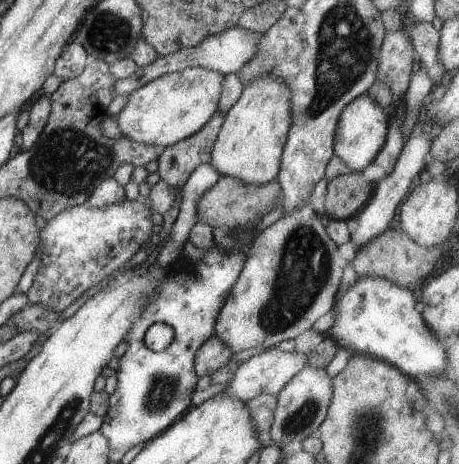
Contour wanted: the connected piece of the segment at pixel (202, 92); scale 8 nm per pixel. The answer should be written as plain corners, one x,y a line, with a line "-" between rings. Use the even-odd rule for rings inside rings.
188,67
166,73
128,95
128,101
117,114
124,137
144,145
164,149
197,133
216,114
224,74
200,67

